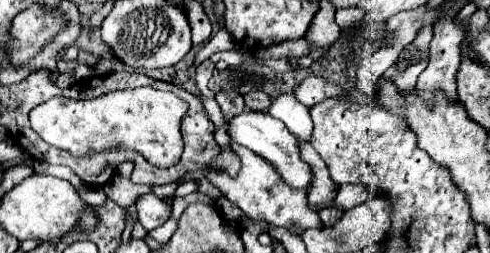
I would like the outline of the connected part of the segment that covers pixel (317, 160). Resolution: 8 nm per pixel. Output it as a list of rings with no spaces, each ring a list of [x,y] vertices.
[[[301,141],[301,157],[313,167],[313,191],[309,191],[309,203],[311,205],[333,203],[339,187],[329,177],[329,169],[325,161],[317,155],[317,151],[309,143],[303,143],[303,141]]]

